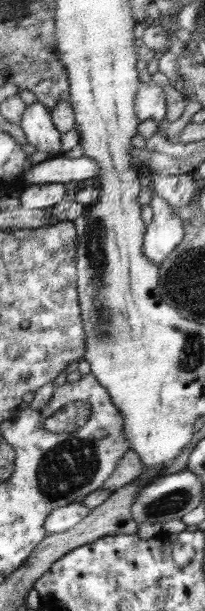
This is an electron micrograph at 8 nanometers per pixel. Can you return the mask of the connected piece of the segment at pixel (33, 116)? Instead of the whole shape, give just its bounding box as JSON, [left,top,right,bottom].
[20,101,62,157]

